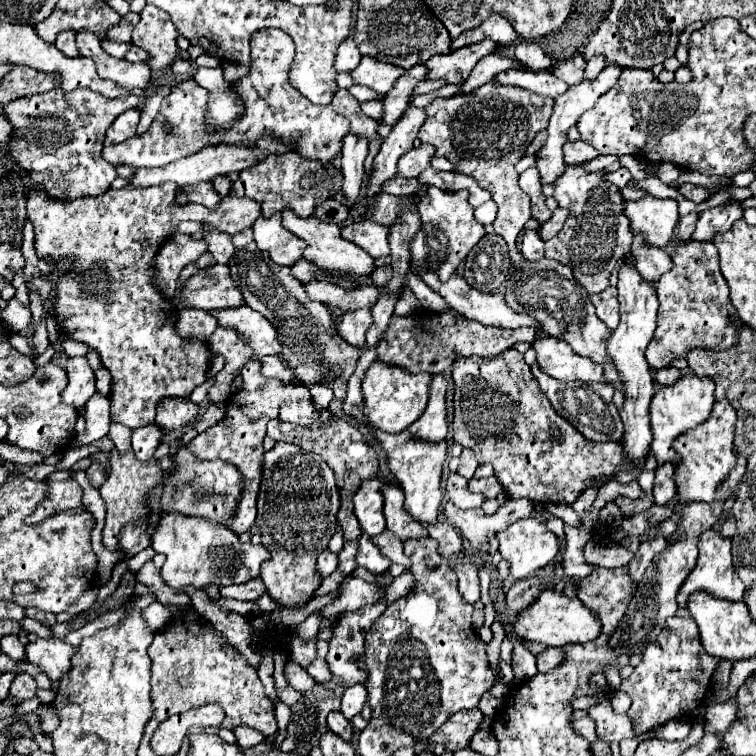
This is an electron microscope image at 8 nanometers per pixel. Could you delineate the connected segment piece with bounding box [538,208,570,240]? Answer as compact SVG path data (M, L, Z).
M556 208L554 210L554 214L552 214L552 218L540 228L540 236L544 238L544 240L550 240L552 236L556 236L560 230L562 230L562 226L564 226L564 220L568 218L568 210L564 210L564 208Z

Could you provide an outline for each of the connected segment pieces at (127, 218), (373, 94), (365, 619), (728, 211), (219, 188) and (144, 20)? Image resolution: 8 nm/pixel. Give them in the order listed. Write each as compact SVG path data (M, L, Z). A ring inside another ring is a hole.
M130 184L120 190L108 190L102 196L82 198L72 202L50 200L44 192L30 192L26 202L28 220L34 226L36 234L36 254L38 258L56 266L66 256L74 258L70 272L66 272L58 282L58 302L54 304L56 320L64 336L70 336L86 346L98 350L102 364L112 374L110 384L110 414L112 422L124 424L130 430L152 424L156 406L164 398L188 398L192 390L206 380L210 352L204 342L198 340L184 340L176 334L176 318L178 310L172 302L168 302L156 288L154 288L154 258L164 244L166 236L176 232L178 222L182 220L204 220L218 228L220 232L228 232L230 236L242 232L246 226L252 226L256 218L262 214L260 204L254 200L242 200L228 196L222 200L220 208L212 212L200 204L174 204L176 198L176 184L160 184L156 188L132 188Z
M354 85L348 89L360 103L369 100L384 100L384 94L379 94L371 88L362 85Z
M378 600L374 604L362 606L356 612L340 614L338 624L332 632L332 638L328 640L330 650L328 650L326 662L328 662L328 668L332 672L332 680L324 684L328 690L332 690L336 686L346 686L348 688L348 686L354 686L354 684L364 684L364 680L368 678L368 668L364 668L364 636L366 636L368 628L376 622L376 618L382 616L386 606L388 606L386 600Z
M736 200L700 212L700 218L698 218L696 230L692 234L692 240L700 240L700 242L712 240L714 234L726 232L728 228L732 228L732 224L742 218L742 212L744 210L742 210L740 202L736 202Z
M216 176L216 178L212 178L212 186L216 188L216 192L220 192L222 198L226 198L226 196L230 194L232 182L230 182L226 176Z
M146 4L140 12L138 26L132 30L132 44L144 48L150 54L148 66L152 72L158 72L168 68L178 56L176 36L178 32L172 24L172 18L164 10Z

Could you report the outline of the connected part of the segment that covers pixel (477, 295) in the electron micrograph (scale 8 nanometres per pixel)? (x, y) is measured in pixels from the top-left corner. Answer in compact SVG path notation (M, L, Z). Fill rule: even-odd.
M420 270L418 276L420 276L434 292L438 292L438 294L446 300L446 304L448 304L450 308L454 308L458 314L462 314L462 316L466 316L466 318L478 320L478 322L482 322L482 324L486 324L486 326L500 326L500 328L538 326L532 316L518 314L518 312L514 312L512 308L508 308L504 296L500 296L500 294L482 294L482 292L474 290L472 286L468 286L468 282L466 282L462 276L458 276L458 274L454 274L448 282L440 282L440 278L438 278L434 272L428 272L428 270Z

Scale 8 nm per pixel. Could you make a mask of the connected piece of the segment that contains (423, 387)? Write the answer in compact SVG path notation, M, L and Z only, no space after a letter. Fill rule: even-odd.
M374 362L362 380L362 412L366 416L366 422L378 430L398 434L406 430L414 420L420 418L420 414L426 408L428 402L428 386L430 386L430 374L410 374L404 372L402 368L394 368L382 362Z

